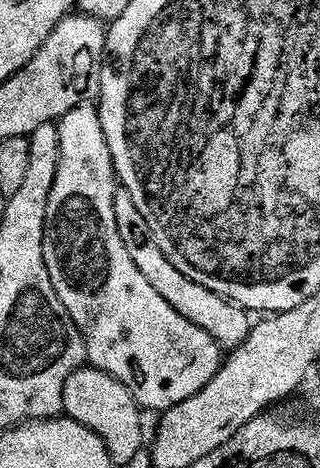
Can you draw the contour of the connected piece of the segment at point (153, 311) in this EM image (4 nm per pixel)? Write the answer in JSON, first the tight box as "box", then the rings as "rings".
{"box":[44,104,222,412],"rings":[[[85,104],[66,112],[58,123],[60,137],[60,163],[54,188],[46,208],[44,221],[44,259],[58,292],[58,300],[70,312],[78,332],[84,338],[88,350],[87,361],[102,372],[114,376],[136,398],[145,411],[163,412],[190,400],[220,370],[222,350],[213,338],[190,320],[186,320],[158,292],[130,260],[122,236],[118,236],[118,220],[114,220],[114,200],[118,189],[116,165],[112,162],[110,148],[106,144],[106,132],[102,132],[102,120],[95,105]]]}

